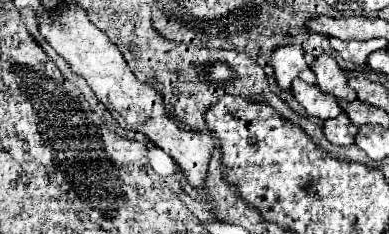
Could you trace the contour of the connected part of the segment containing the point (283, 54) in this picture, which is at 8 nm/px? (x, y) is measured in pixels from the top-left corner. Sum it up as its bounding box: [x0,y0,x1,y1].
[271,46,315,90]

